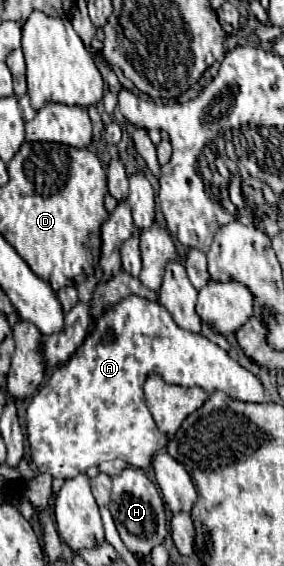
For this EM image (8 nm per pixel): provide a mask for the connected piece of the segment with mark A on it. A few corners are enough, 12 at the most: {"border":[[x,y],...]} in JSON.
{"border":[[131,295],[31,399],[37,469],[73,479],[167,445],[151,373],[237,401],[259,377]]}

